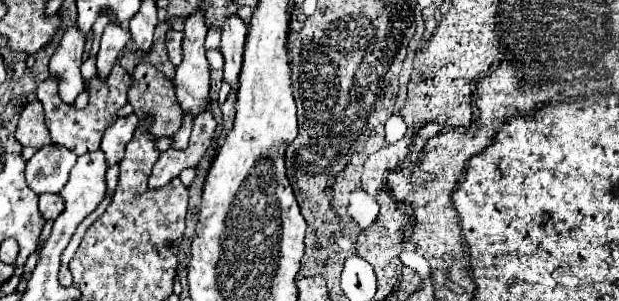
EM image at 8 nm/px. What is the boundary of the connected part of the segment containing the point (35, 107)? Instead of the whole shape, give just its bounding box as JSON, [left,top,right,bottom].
[16,99,50,149]

